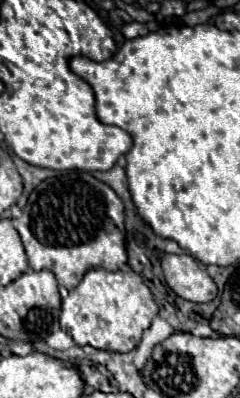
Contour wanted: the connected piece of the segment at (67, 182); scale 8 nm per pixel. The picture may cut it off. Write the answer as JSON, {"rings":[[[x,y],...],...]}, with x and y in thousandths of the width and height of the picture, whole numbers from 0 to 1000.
{"rings":[[[275,430],[175,455],[125,485],[92,545],[67,550],[67,580],[92,595],[125,671],[142,681],[217,681],[283,731],[308,726],[375,676],[433,671],[492,681],[533,656],[517,585],[483,565],[483,555],[517,555],[508,525],[500,495],[375,435]]]}

